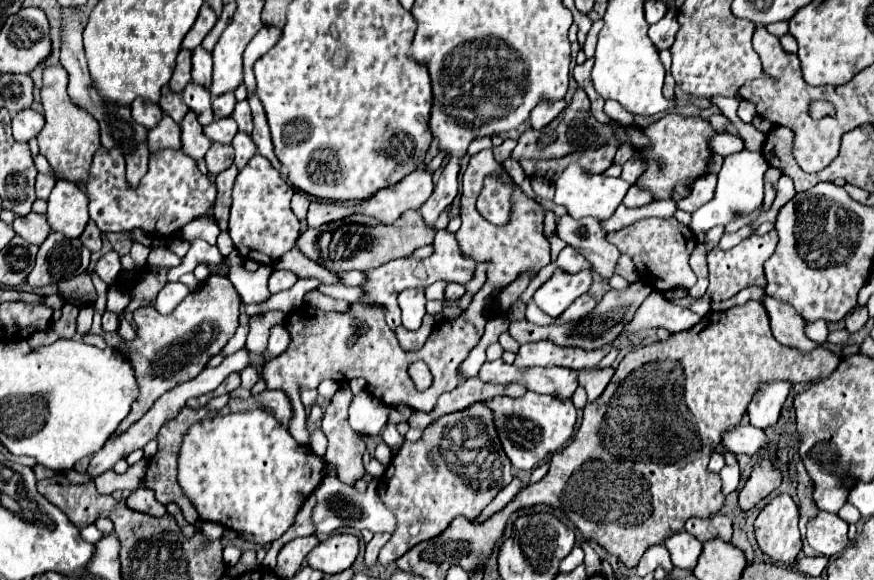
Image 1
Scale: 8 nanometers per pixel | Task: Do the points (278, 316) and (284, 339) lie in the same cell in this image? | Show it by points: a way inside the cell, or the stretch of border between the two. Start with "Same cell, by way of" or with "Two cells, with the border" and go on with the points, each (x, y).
Two cells, with the border (263, 357), (267, 352), (270, 329), (272, 329), (274, 325), (278, 325), (278, 323), (285, 323)

